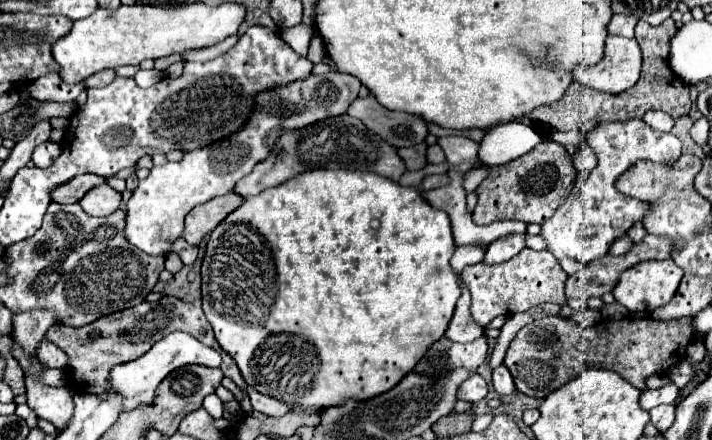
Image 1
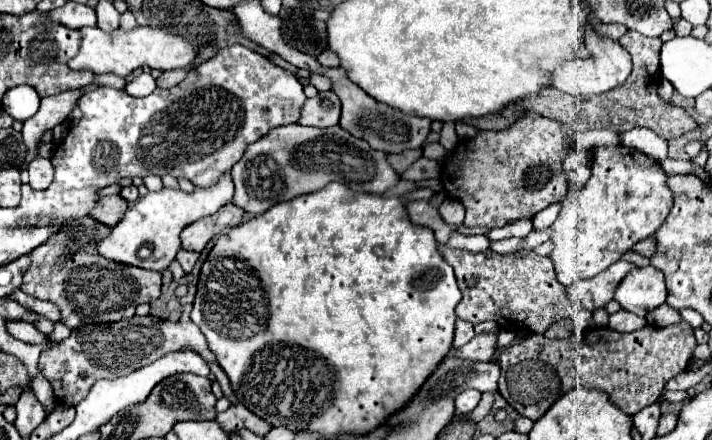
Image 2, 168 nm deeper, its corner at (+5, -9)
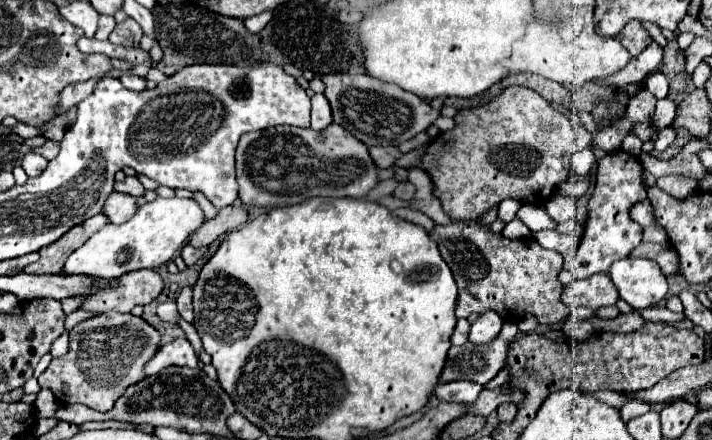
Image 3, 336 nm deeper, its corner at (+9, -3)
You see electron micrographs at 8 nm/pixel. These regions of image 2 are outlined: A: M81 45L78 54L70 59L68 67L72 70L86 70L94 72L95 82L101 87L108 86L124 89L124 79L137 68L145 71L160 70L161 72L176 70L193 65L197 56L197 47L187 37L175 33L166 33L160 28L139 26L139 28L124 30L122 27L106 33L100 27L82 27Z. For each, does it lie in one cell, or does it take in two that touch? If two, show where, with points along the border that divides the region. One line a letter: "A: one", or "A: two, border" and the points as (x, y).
A: two, border (96, 76), (110, 72), (123, 78)

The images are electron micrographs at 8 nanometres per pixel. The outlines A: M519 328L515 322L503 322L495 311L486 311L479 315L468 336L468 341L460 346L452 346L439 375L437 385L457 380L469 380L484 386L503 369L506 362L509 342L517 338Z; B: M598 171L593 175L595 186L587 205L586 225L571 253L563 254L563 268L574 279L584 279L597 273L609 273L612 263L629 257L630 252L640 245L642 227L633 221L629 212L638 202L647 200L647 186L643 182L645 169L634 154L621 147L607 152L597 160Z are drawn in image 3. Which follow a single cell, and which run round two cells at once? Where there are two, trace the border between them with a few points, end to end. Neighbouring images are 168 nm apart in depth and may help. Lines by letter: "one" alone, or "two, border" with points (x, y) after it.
A: two, border (504, 322), (499, 333), (487, 344), (476, 345), (468, 341)
B: one

